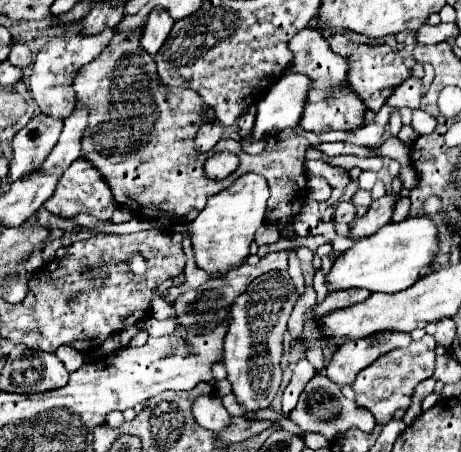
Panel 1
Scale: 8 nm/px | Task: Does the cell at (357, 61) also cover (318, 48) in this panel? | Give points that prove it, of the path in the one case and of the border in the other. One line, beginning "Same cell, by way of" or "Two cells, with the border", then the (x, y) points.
Two cells, with the border (326, 36), (325, 40), (328, 42), (329, 48), (347, 61), (348, 72), (345, 74), (345, 84), (349, 87), (349, 92), (356, 93), (361, 101)

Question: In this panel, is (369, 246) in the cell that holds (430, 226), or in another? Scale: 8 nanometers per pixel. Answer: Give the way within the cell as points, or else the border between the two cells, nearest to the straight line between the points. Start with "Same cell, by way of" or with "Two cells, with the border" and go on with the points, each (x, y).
Same cell, by way of (399, 233)

